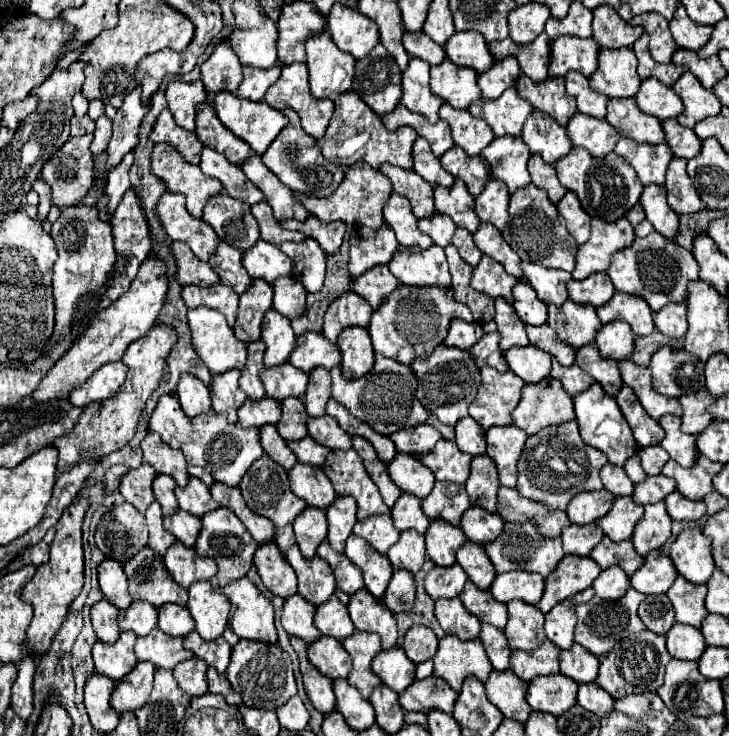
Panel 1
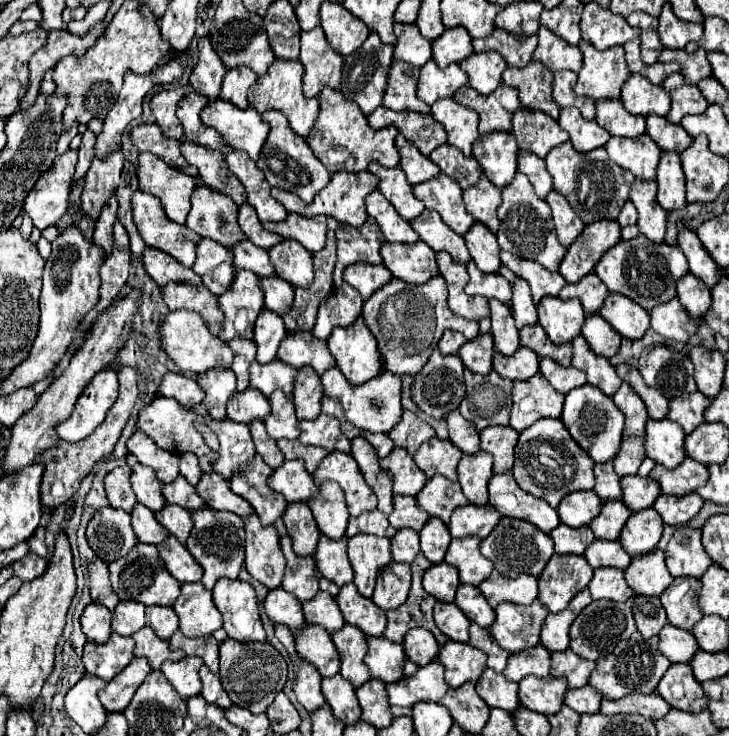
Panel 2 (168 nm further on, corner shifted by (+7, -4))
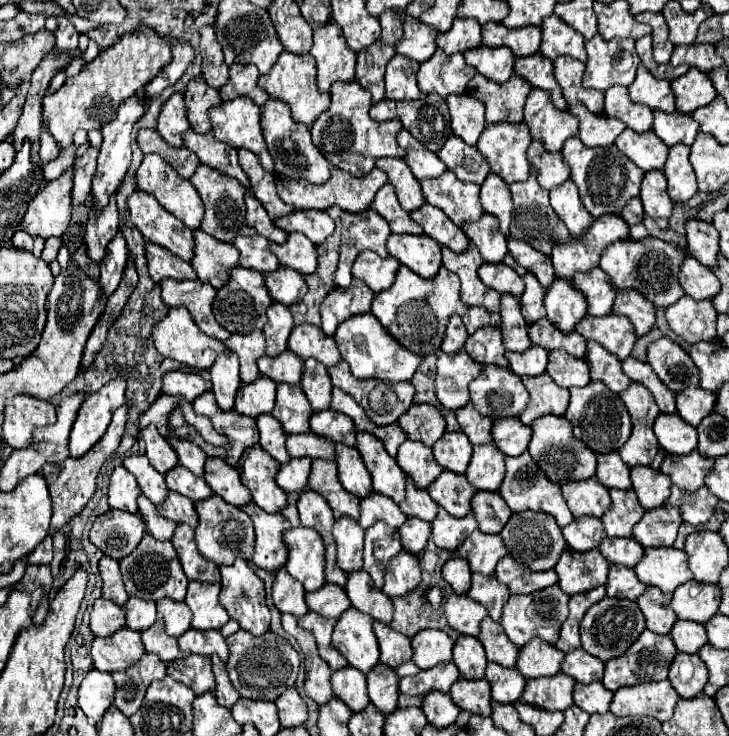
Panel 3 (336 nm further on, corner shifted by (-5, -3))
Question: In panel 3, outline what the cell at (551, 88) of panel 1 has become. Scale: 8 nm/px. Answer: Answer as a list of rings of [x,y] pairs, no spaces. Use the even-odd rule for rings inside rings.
[[[534,54],[528,58],[516,58],[514,62],[514,74],[526,78],[534,88],[542,88],[550,92],[552,104],[558,110],[566,110],[568,104],[562,96],[562,90],[558,86],[558,82],[554,80],[554,64],[552,60],[544,58],[542,54]]]

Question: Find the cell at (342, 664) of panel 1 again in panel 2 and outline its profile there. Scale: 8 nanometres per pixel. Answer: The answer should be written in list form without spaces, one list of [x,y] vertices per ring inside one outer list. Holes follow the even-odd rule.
[[[304,625],[304,631],[292,631],[292,635],[298,655],[316,665],[322,677],[332,677],[338,673],[340,659],[328,631],[322,631],[322,627]]]

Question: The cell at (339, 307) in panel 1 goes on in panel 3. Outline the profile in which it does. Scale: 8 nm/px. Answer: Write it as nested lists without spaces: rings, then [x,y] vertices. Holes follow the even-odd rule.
[[[352,280],[352,284],[348,288],[336,288],[332,294],[328,294],[328,298],[324,298],[324,302],[320,304],[320,314],[322,314],[322,324],[320,328],[326,334],[334,334],[336,328],[350,316],[354,314],[364,314],[370,312],[370,304],[372,304],[372,290],[368,286],[364,286],[364,282],[360,280]]]

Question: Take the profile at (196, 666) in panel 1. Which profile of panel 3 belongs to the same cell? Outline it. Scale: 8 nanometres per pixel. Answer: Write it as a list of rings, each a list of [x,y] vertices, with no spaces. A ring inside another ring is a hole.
[[[190,654],[186,658],[174,660],[168,664],[168,676],[190,686],[196,696],[216,690],[216,682],[214,682],[214,674],[212,674],[208,656]]]

